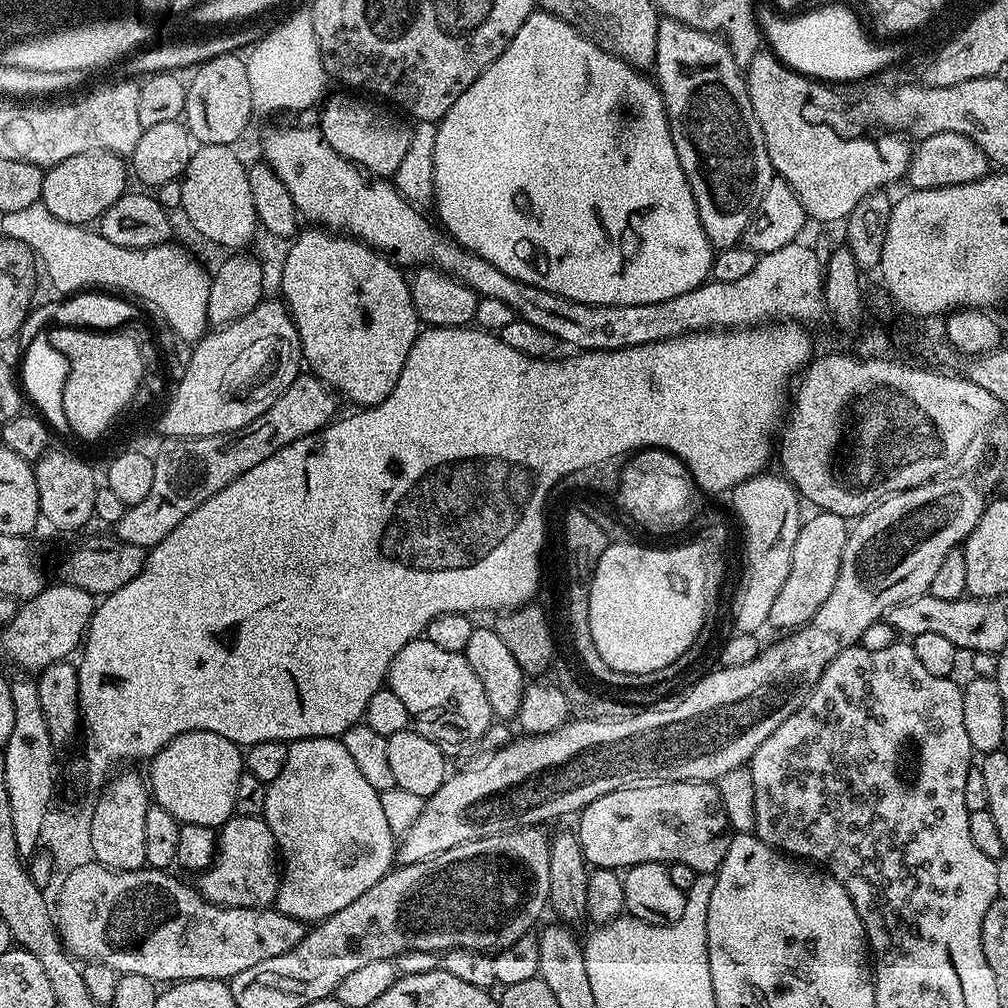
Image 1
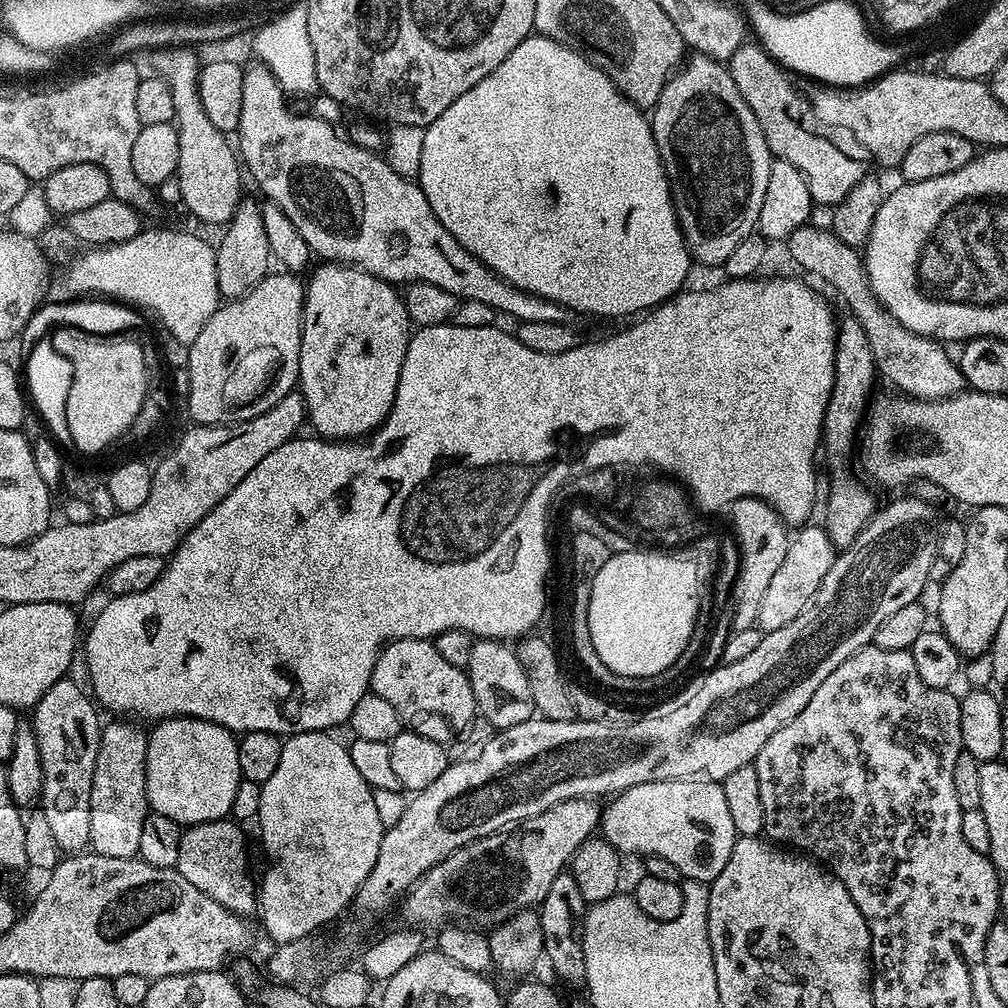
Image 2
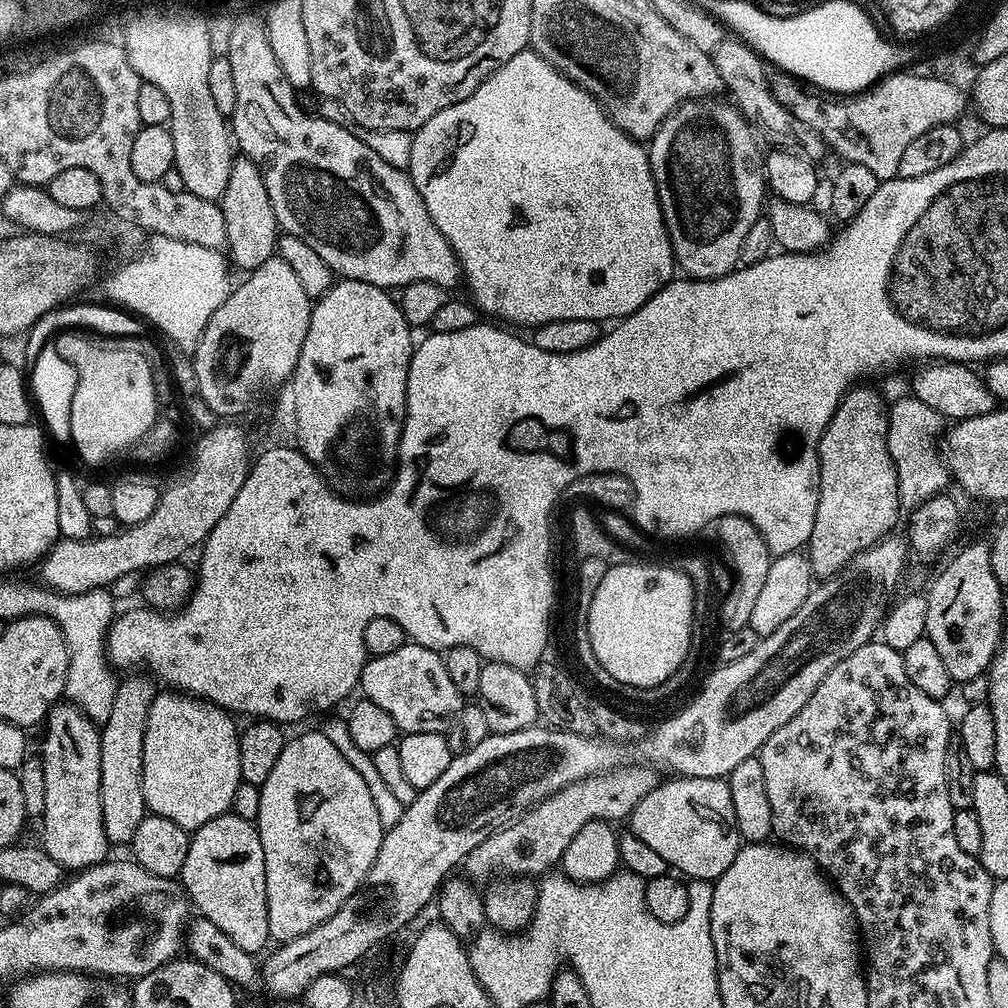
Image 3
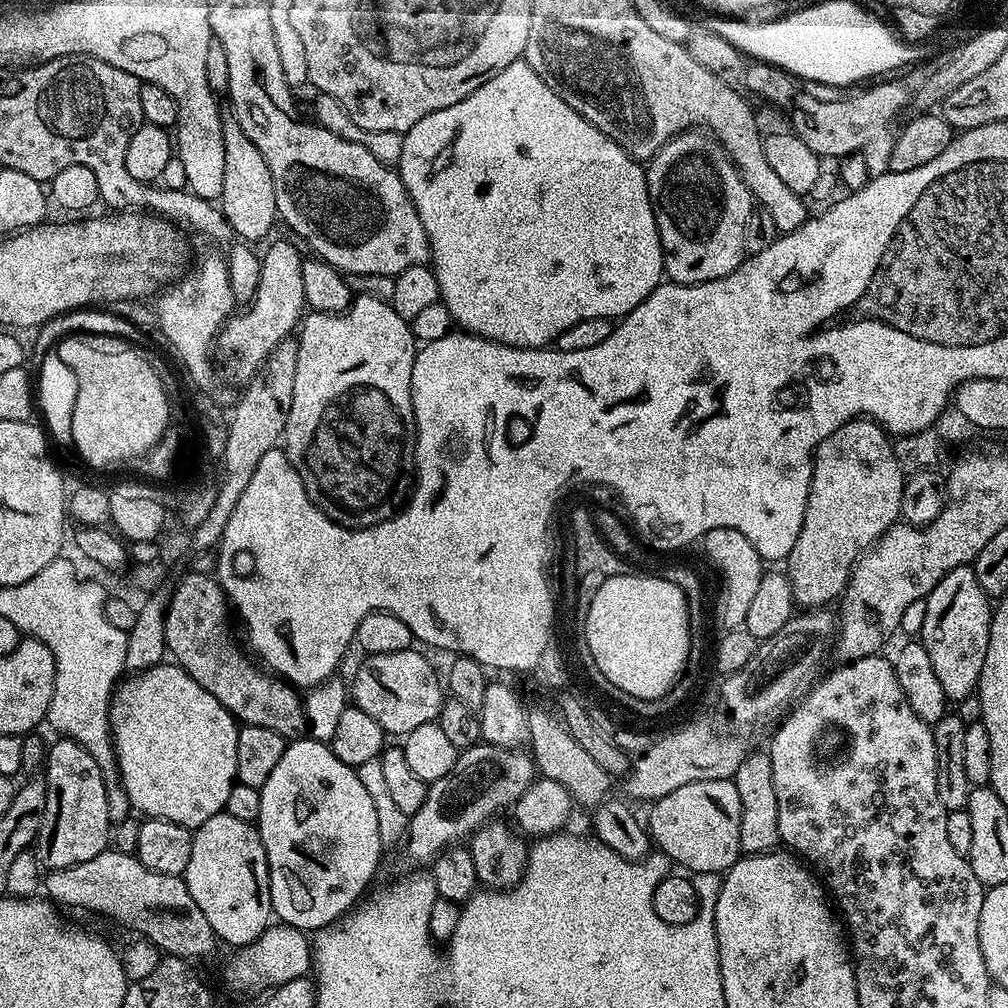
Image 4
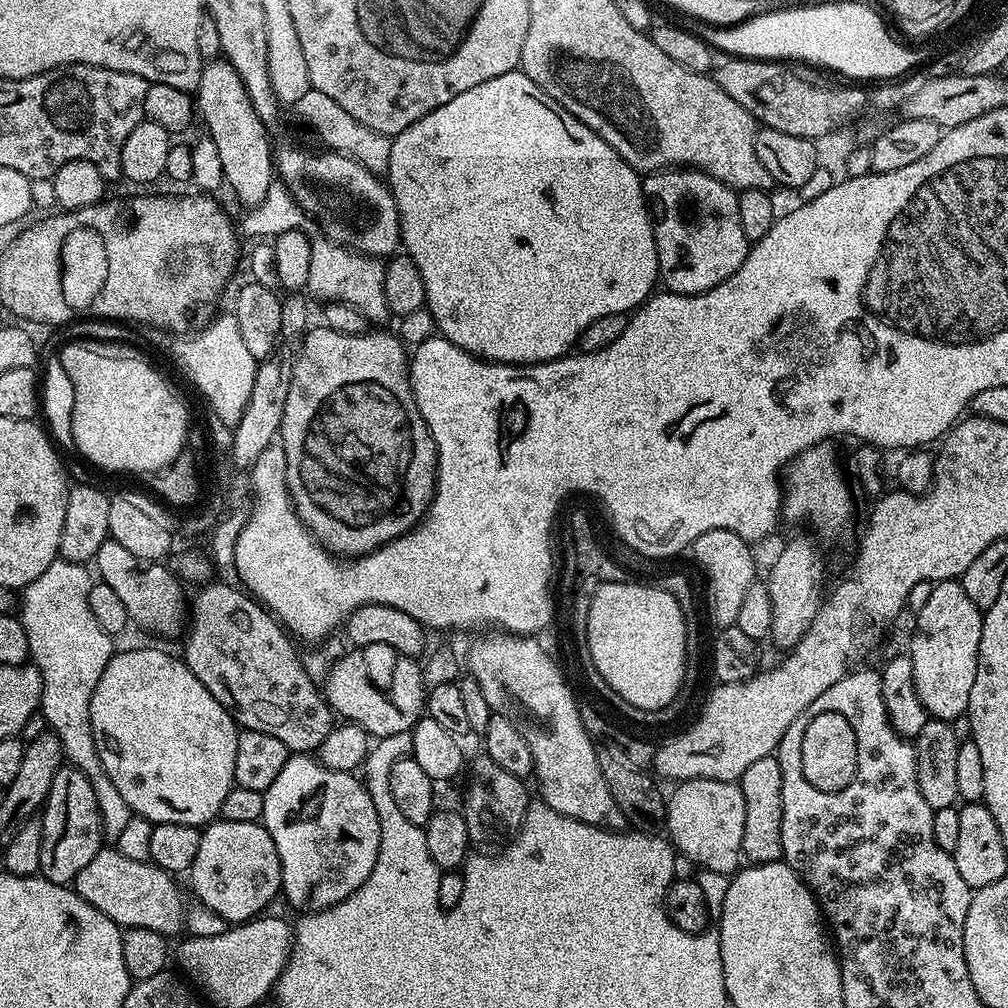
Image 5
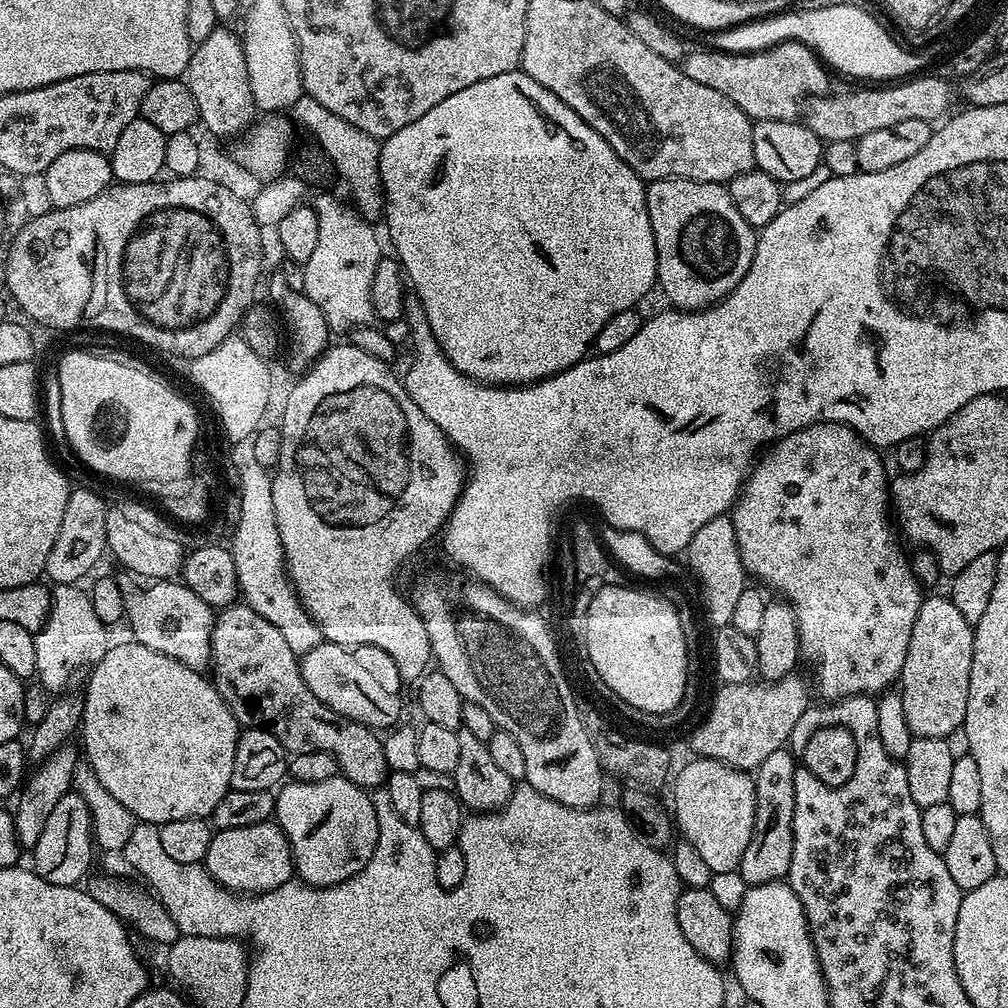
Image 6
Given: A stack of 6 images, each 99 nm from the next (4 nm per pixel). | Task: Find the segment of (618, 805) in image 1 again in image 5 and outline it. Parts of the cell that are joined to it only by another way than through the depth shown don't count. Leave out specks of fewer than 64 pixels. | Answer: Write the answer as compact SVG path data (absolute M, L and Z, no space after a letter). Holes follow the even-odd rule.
M685 780L667 797L667 839L681 857L701 864L709 873L728 876L742 864L742 830L746 826L746 802L739 783L730 780Z

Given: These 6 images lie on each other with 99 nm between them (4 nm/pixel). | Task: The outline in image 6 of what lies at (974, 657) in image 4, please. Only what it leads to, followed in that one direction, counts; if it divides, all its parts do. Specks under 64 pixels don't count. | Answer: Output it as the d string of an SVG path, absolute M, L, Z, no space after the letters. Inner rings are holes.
M929 595L921 604L898 681L902 710L906 710L906 726L910 726L913 737L942 740L964 726L973 631L974 625L962 618L958 606L954 606L947 595Z

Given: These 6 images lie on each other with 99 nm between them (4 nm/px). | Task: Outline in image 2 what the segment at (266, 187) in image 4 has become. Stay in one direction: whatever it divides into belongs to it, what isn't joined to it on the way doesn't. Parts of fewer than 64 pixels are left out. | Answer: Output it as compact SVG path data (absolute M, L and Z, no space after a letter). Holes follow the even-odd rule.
M248 198L241 199L232 215L223 229L224 237L220 244L215 245L216 249L216 273L218 274L218 290L221 297L228 300L239 300L245 296L251 288L256 288L264 281L265 276L269 275L270 242L266 242L266 226L262 226L261 205L255 204Z

